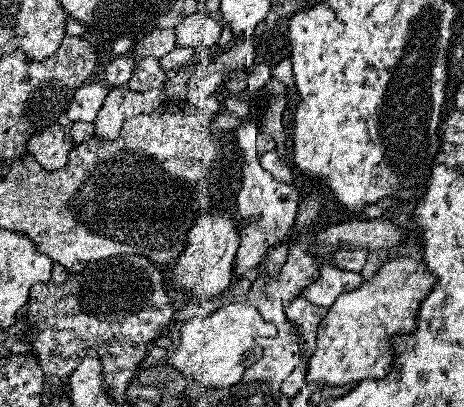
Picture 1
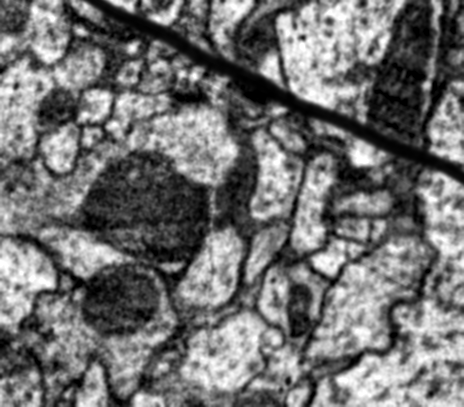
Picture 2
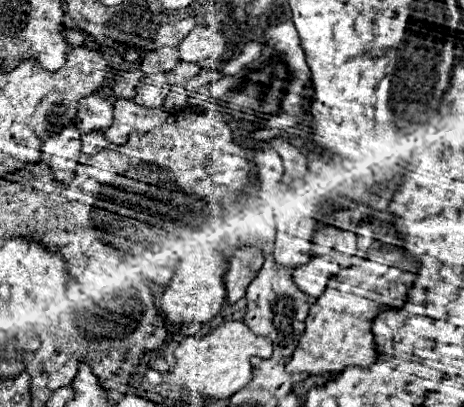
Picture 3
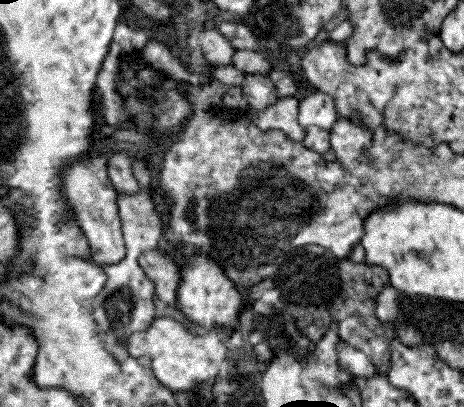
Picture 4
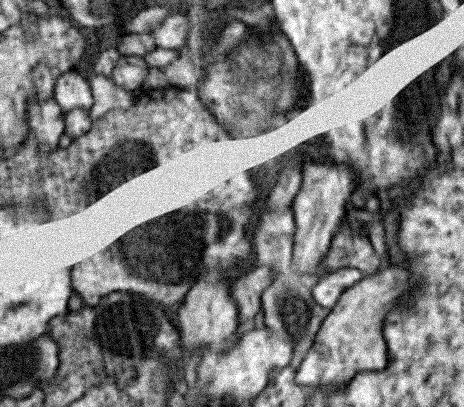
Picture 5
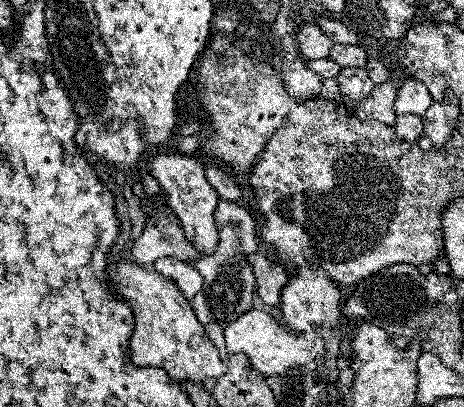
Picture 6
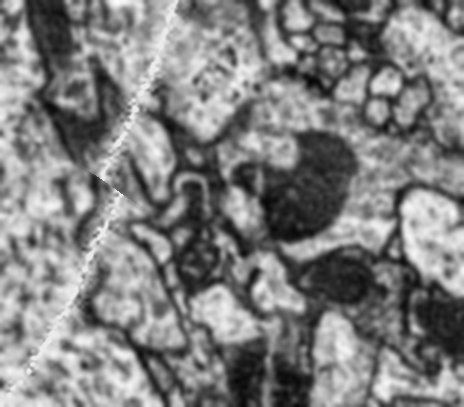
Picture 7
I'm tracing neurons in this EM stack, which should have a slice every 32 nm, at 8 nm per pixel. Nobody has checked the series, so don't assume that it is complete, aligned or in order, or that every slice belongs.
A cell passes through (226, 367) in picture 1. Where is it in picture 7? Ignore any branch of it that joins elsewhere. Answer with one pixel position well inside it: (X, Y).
(232, 324)

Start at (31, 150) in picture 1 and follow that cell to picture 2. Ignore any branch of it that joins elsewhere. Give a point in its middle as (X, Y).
(60, 148)

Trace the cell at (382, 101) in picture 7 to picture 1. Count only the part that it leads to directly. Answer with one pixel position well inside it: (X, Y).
(80, 131)

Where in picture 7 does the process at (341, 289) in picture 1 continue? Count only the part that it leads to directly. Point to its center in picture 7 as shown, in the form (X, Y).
(158, 242)

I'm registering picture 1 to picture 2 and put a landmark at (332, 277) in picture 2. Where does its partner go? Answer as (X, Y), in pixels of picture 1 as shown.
(326, 307)

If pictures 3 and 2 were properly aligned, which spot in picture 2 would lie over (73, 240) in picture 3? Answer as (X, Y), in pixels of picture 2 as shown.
(71, 233)

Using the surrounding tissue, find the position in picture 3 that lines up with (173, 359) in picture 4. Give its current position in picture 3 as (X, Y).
(230, 361)

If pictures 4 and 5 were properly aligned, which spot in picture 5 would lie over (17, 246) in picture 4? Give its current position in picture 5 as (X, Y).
(404, 239)

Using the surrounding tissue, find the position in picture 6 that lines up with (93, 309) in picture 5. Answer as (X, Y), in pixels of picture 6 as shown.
(425, 277)

